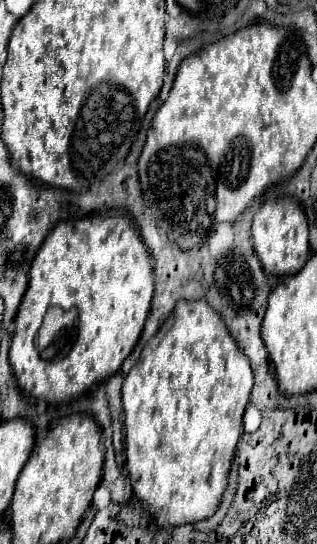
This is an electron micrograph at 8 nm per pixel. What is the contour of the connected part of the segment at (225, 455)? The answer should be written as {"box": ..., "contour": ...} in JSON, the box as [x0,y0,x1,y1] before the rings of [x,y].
{"box":[123,298,253,526],"contour":[[[203,298],[189,302],[189,300],[181,300],[177,302],[173,314],[163,322],[163,326],[159,328],[159,332],[145,344],[141,358],[137,360],[137,364],[131,368],[129,376],[123,382],[123,412],[125,412],[125,456],[127,456],[127,470],[129,470],[129,478],[131,478],[131,486],[135,496],[145,504],[145,508],[151,512],[151,516],[157,520],[159,526],[181,526],[181,524],[189,524],[189,522],[197,522],[203,518],[209,518],[215,508],[219,506],[221,494],[227,486],[227,474],[233,462],[233,452],[235,446],[239,442],[239,436],[243,434],[243,412],[245,406],[249,402],[249,392],[253,386],[253,374],[251,374],[251,364],[247,360],[247,356],[243,354],[241,346],[237,344],[237,340],[231,336],[229,328],[225,326],[221,314],[217,310],[213,310]]]}

